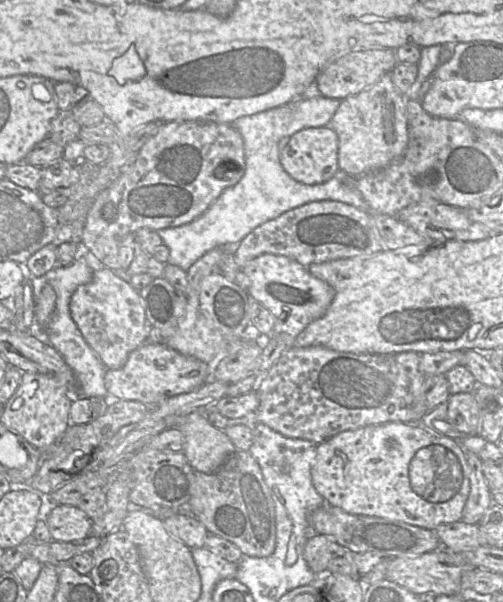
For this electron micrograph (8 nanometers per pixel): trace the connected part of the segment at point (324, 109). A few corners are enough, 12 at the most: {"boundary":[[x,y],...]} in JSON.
{"boundary":[[320,94],[235,120],[244,174],[192,222],[157,231],[187,272],[309,202],[369,211],[355,176],[306,185],[279,141],[329,125]]}

